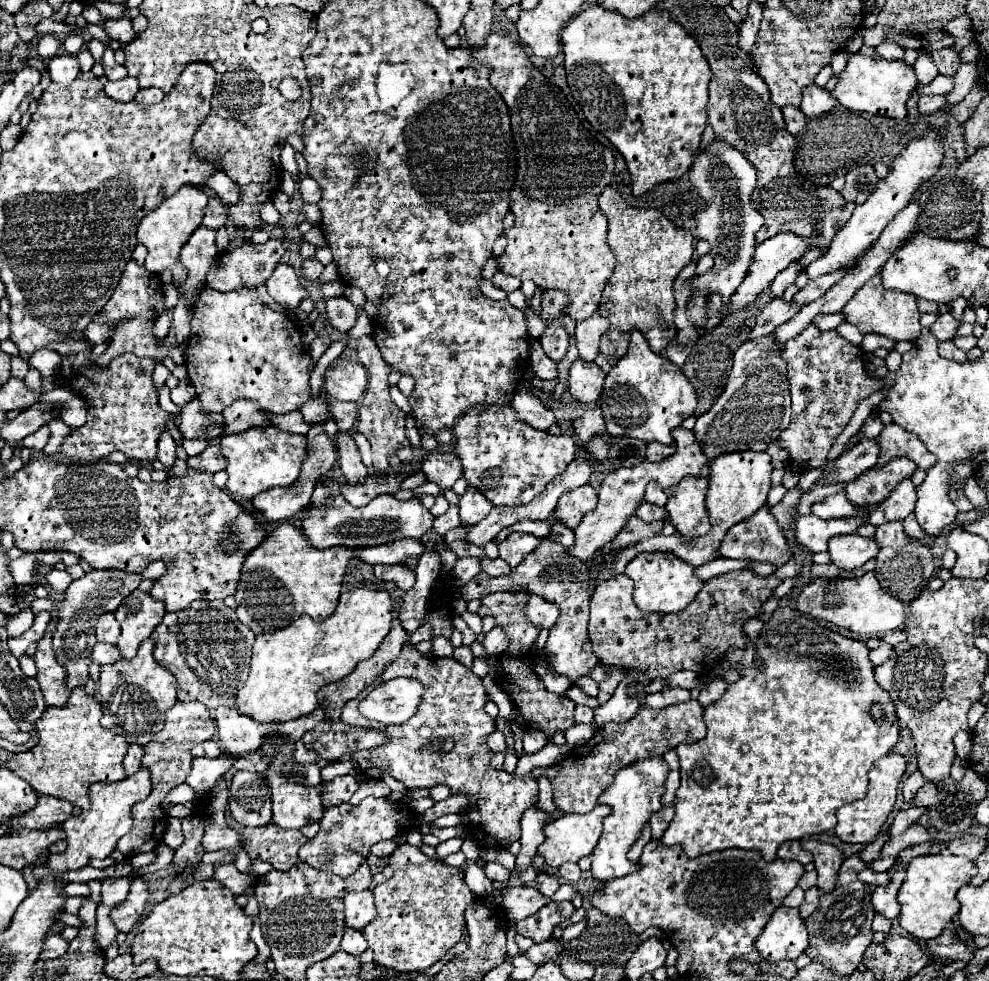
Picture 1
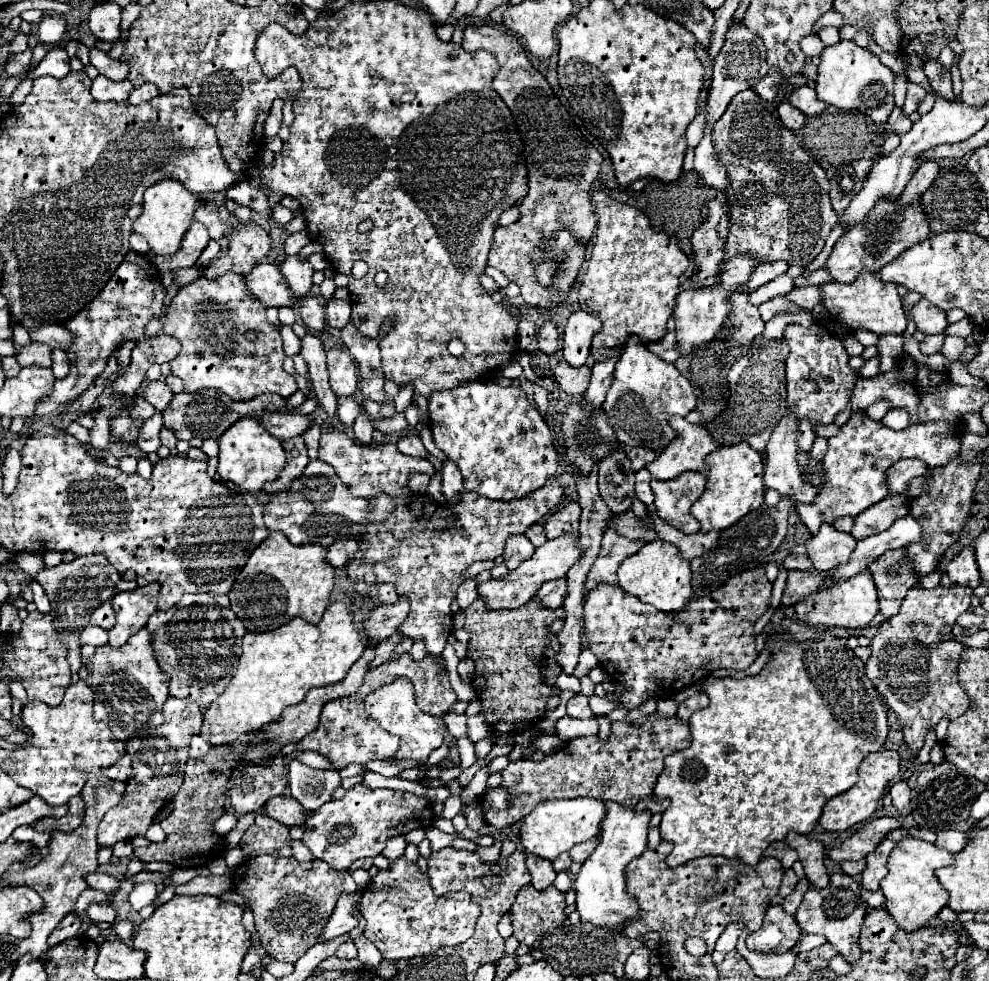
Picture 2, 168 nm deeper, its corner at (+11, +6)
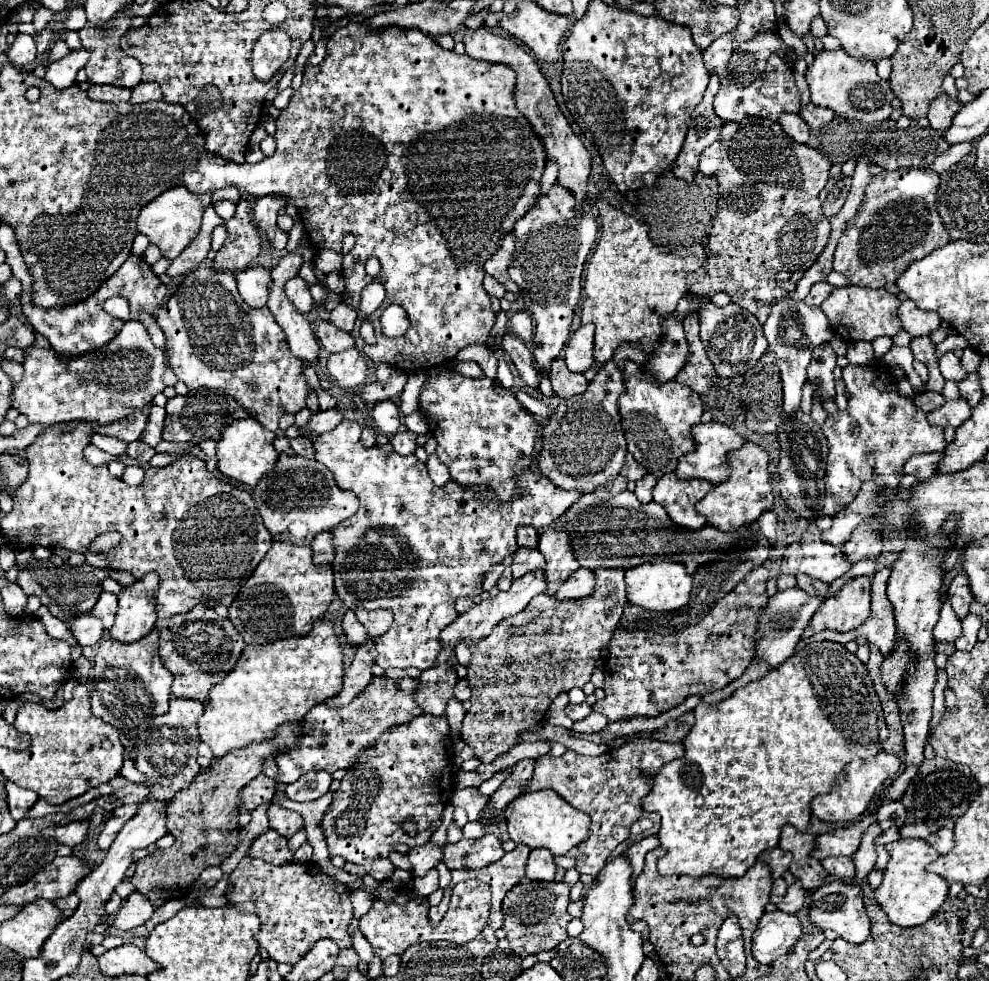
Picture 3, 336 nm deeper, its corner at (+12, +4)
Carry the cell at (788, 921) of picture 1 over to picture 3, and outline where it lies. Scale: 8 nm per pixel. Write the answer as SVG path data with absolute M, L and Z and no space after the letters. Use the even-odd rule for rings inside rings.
M781 911L765 913L753 935L753 957L759 963L771 965L771 961L787 955L801 935L801 923L795 915Z

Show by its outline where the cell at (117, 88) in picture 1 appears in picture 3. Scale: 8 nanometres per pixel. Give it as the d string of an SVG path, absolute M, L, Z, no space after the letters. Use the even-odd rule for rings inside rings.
M91 85L87 89L91 101L107 101L107 103L121 103L131 99L131 89L115 87L115 85Z

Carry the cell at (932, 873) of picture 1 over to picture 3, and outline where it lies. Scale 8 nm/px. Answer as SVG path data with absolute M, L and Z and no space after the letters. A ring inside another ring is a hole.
M899 839L887 847L889 863L883 873L883 883L875 889L875 899L887 913L889 921L899 927L917 927L933 917L933 913L947 899L949 883L935 873L927 873L927 865L939 859L939 853L923 839Z

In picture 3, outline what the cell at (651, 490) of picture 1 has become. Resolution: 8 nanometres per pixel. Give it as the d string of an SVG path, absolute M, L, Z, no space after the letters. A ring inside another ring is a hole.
M647 473L643 479L639 479L639 481L635 483L635 495L637 495L637 499L639 499L641 503L649 503L649 501L651 501L651 489L653 489L655 483L657 483L657 479L655 479L655 475L651 475L651 473Z

